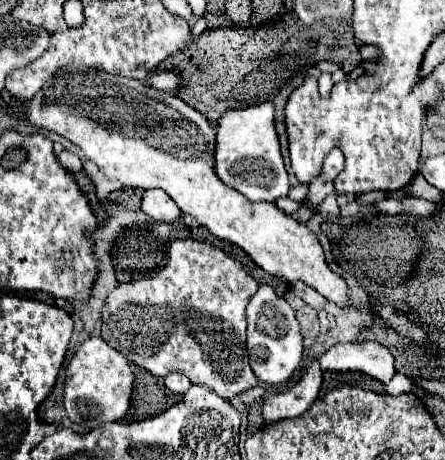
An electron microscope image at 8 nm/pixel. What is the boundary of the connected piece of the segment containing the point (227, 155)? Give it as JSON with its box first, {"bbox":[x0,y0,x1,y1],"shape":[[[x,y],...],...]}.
{"bbox":[216,102,288,202],"shape":[[[264,102],[244,110],[232,110],[218,120],[216,172],[230,188],[252,202],[274,202],[288,194],[288,172],[280,154],[280,140],[274,122],[274,104]]]}

